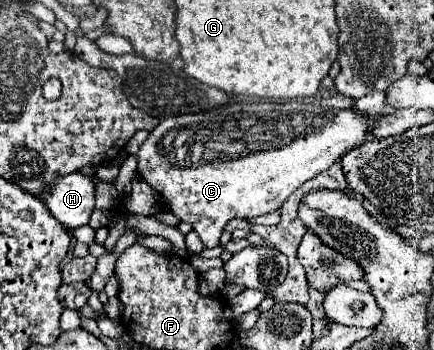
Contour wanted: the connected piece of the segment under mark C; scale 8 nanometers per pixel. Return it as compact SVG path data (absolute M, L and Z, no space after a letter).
M299 101L233 103L209 113L167 117L139 147L137 175L165 197L167 209L181 221L187 221L205 247L217 247L223 227L231 219L251 219L279 209L305 181L319 175L351 147L369 141L367 127L371 127L371 121L371 115L361 115L355 109L341 111Z

